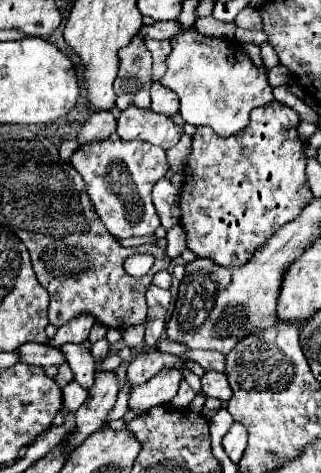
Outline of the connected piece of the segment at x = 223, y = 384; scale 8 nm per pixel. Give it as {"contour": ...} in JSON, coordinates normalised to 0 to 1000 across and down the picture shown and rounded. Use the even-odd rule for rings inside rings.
{"contour":[[[639,786],[626,812],[632,812],[626,829],[645,841],[676,841],[688,850],[707,850],[720,841],[720,816],[707,808],[707,795],[688,786]]]}

